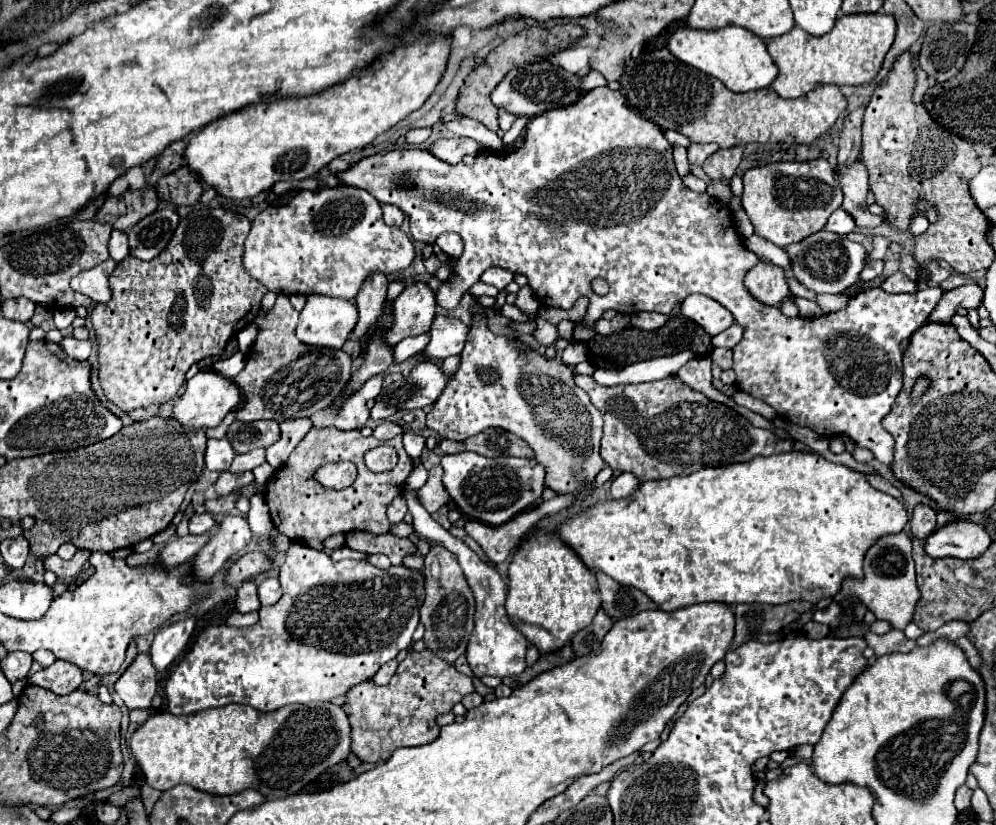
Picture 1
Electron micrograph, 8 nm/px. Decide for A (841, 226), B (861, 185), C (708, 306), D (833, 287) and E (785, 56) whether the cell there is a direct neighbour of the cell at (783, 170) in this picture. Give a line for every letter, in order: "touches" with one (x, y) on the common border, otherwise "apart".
A: touches (829, 216)
B: touches (841, 188)
C: apart
D: touches (803, 238)
E: apart

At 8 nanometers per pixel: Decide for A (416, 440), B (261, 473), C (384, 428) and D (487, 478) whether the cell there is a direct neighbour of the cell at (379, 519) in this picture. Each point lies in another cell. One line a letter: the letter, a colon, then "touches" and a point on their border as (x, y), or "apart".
A: touches (405, 449)
B: touches (270, 477)
C: touches (385, 440)
D: apart

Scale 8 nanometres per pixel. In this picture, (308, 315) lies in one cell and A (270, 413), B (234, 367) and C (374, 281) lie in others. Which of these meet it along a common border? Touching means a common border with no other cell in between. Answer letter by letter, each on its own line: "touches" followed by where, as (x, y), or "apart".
A: touches (308, 343)
B: apart
C: touches (357, 319)

